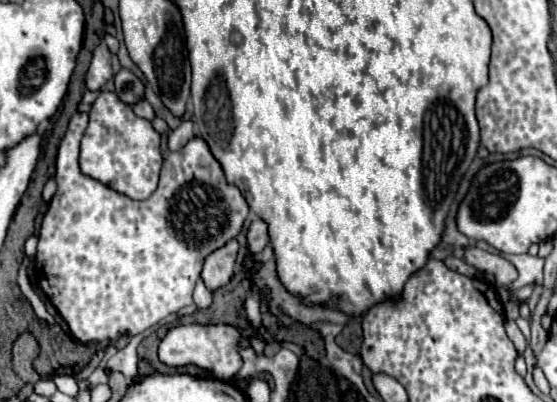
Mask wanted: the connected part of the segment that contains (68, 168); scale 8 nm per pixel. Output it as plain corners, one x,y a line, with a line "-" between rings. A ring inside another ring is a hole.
75,113
71,119
69,119
69,127
67,127
67,133
65,137
61,139
61,145
59,145
59,153
57,153
57,173
55,173
55,181
57,181
57,193
53,195
53,199
49,201
49,209
43,217
43,223
41,223
41,231
39,231
39,245
37,245
37,255
35,255
35,275
37,275
37,283
39,287
43,289
43,293
51,299
51,303
55,305
55,309
59,311
59,315
65,319
65,323
69,325
69,331
71,335
81,341
81,343
89,343
89,341
115,341
119,339
121,335
139,335
143,333
145,329
157,325
161,319
165,319
167,315
171,313
177,313
179,309
187,307
193,303
193,289
195,289
195,283
197,279
201,277
201,269
203,269
203,261
209,253
217,251
219,247
223,247
227,241
235,239
241,229
243,229
243,223
249,215
249,205
245,203
245,197
241,195
241,191
237,187
233,187
231,183
225,181
225,175
221,171
221,165
217,163
217,159
213,159
205,139
201,137
195,137
191,139
183,149
175,151
175,153
167,153
165,161
163,161
163,169
161,169
161,179
159,179
159,187
157,191
145,199
145,201
135,201
135,199
129,199
127,195
119,193
119,191
113,191
111,187
103,185
101,181
93,179
93,177
87,177
81,173
79,169
79,143
81,143
81,137
85,133
85,127
89,123
89,115
87,113

